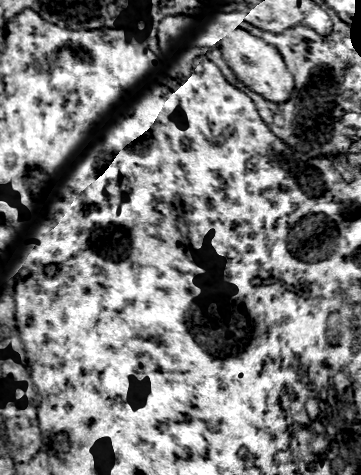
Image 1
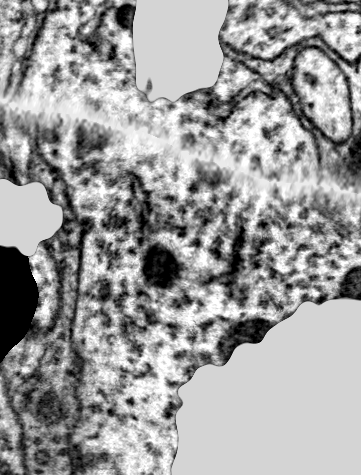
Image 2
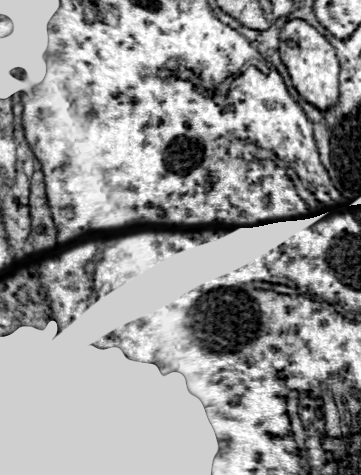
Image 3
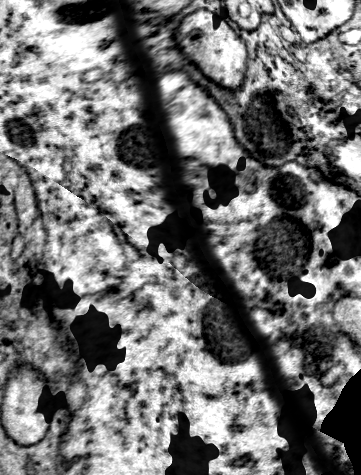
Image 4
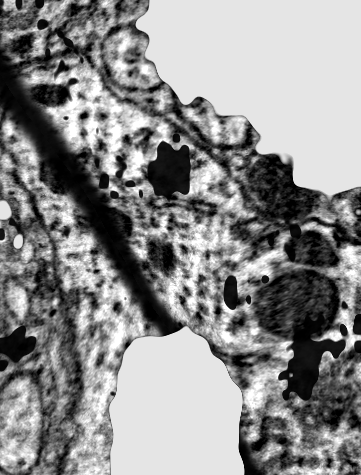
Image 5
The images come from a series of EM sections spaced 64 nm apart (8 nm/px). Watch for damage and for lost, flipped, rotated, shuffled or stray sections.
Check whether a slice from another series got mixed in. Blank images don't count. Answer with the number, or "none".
none

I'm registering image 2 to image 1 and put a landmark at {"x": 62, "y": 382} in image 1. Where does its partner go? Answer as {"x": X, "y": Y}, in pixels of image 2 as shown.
{"x": 102, "y": 403}

